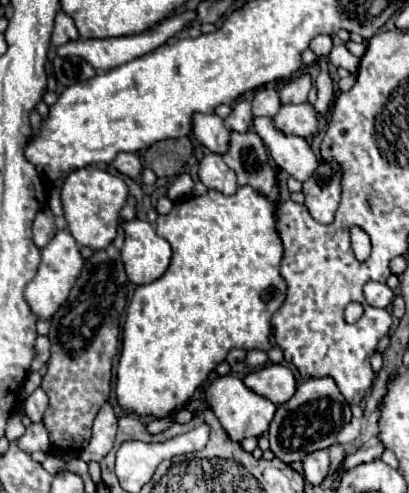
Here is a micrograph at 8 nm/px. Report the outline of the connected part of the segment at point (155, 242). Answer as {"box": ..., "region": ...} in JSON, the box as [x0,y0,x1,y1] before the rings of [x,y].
{"box":[121,220,171,286],"region":[[[131,220],[123,224],[125,244],[121,248],[121,258],[125,262],[125,272],[129,280],[137,286],[151,284],[161,278],[171,262],[171,246],[165,238],[159,238],[149,222]]]}

